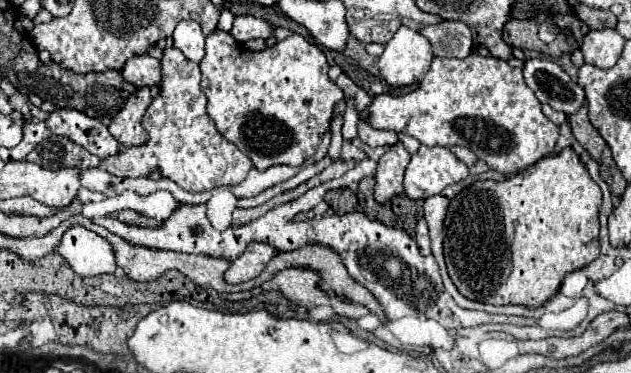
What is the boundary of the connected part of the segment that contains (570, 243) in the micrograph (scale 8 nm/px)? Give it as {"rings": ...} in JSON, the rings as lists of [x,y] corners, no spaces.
{"rings":[[[572,147],[544,157],[504,181],[476,181],[450,201],[448,217],[444,219],[444,255],[450,279],[464,297],[474,301],[538,307],[558,293],[566,273],[586,267],[600,255],[600,205],[600,187]]]}

